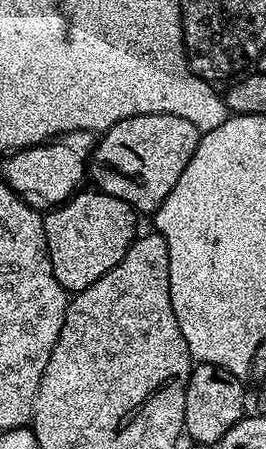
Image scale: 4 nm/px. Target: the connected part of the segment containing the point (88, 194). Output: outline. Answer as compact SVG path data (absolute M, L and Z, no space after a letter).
M95 188L83 190L44 214L48 259L58 284L69 292L85 290L94 280L106 276L138 237L138 212L126 200L118 200L118 196L103 194Z

